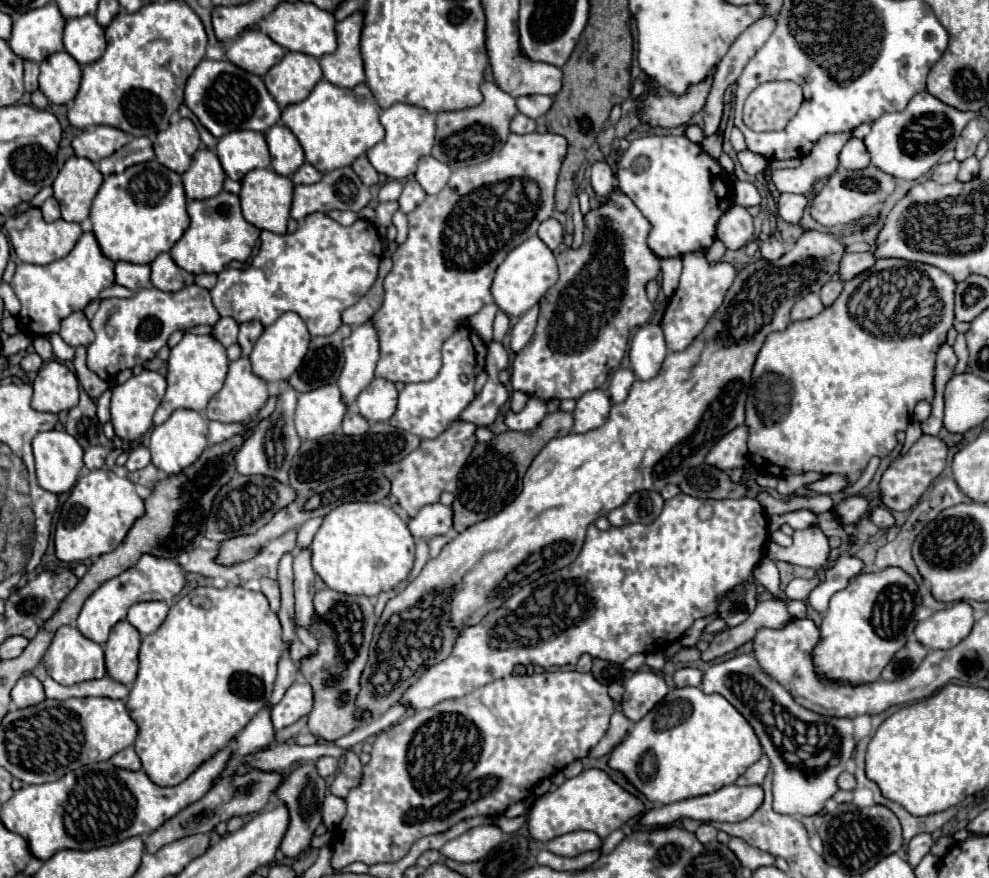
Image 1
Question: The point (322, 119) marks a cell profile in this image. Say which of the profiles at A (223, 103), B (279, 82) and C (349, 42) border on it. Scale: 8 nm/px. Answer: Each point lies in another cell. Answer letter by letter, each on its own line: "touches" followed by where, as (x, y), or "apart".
A: touches (280, 114)
B: touches (305, 97)
C: touches (341, 86)

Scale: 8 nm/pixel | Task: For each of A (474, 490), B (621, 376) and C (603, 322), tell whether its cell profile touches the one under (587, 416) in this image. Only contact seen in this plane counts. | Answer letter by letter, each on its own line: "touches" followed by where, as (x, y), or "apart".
A: touches (573, 422)
B: touches (609, 397)
C: touches (587, 392)

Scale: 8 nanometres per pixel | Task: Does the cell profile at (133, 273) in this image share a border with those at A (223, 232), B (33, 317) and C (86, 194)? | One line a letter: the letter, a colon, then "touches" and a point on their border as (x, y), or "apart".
A: apart
B: touches (114, 272)
C: apart

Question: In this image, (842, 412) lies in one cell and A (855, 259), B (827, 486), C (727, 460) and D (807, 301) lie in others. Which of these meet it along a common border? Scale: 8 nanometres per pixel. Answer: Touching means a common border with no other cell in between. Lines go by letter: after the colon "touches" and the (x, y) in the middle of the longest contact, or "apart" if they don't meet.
A: touches (861, 272)
B: touches (839, 474)
C: touches (746, 441)
D: touches (809, 318)

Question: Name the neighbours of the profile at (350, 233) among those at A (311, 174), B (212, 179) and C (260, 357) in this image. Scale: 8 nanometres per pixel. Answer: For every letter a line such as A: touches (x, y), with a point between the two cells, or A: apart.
A: apart
B: apart
C: touches (299, 316)

